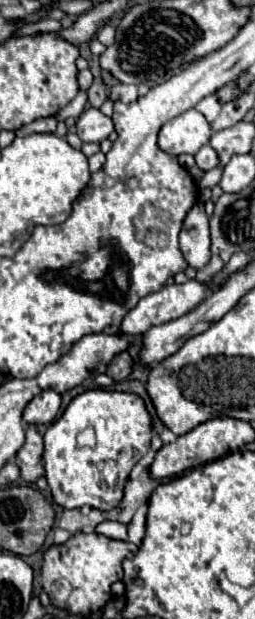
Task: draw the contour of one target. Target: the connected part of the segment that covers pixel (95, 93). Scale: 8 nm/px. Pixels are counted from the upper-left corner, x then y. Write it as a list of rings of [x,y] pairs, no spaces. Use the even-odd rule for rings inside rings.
[[[95,77],[95,81],[93,81],[93,85],[89,87],[87,95],[89,95],[91,107],[97,107],[97,109],[99,109],[99,107],[103,105],[103,101],[109,97],[109,89],[105,87],[103,77]]]

